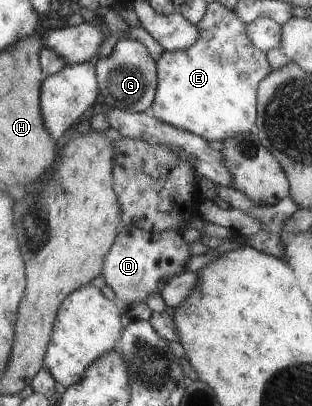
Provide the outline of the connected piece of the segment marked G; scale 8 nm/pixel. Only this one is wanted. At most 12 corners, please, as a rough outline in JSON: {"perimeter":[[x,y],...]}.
{"perimeter":[[118,39],[95,62],[102,107],[142,113],[153,101],[155,59]]}

